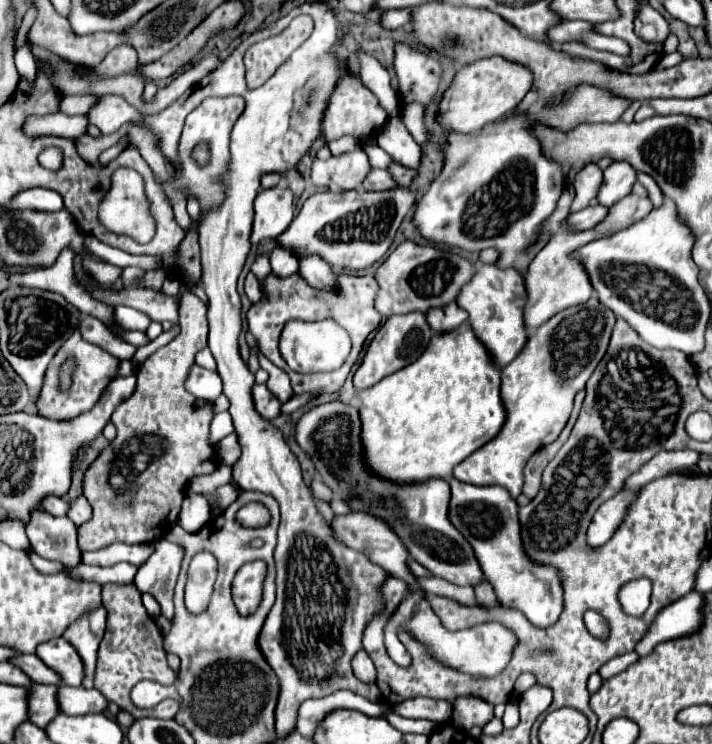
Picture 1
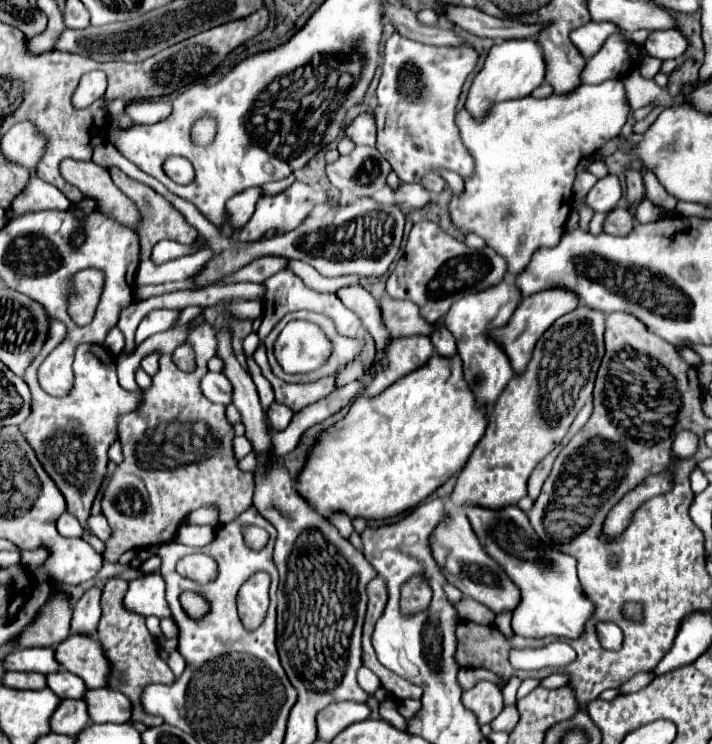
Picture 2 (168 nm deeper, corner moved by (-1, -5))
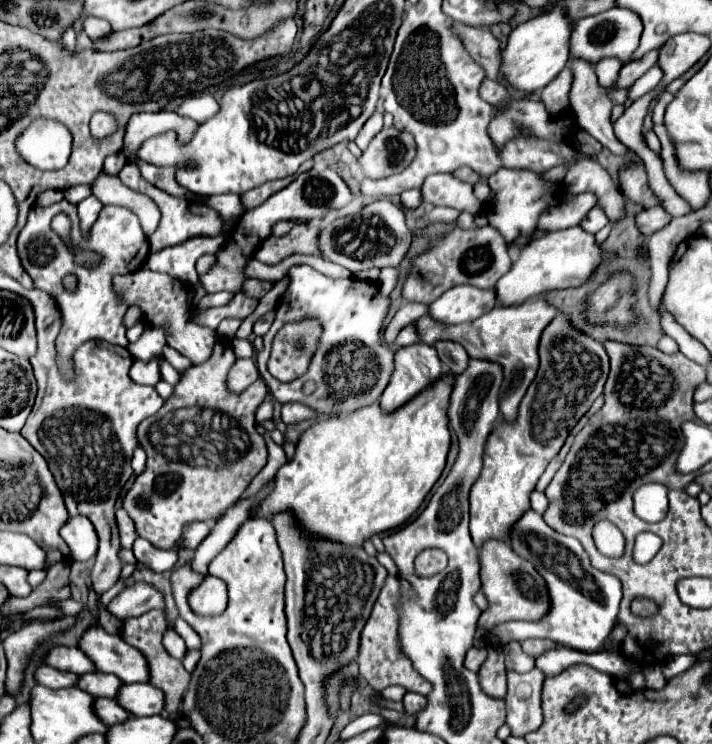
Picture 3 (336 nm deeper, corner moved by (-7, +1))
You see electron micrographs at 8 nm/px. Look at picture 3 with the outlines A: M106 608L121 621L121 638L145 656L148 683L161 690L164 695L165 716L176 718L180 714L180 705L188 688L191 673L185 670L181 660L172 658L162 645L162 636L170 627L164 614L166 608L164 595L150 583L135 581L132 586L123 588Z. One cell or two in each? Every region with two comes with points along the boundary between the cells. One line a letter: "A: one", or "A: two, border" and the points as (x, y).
A: two, border (163, 610), (150, 609), (140, 615), (125, 617), (121, 621)

